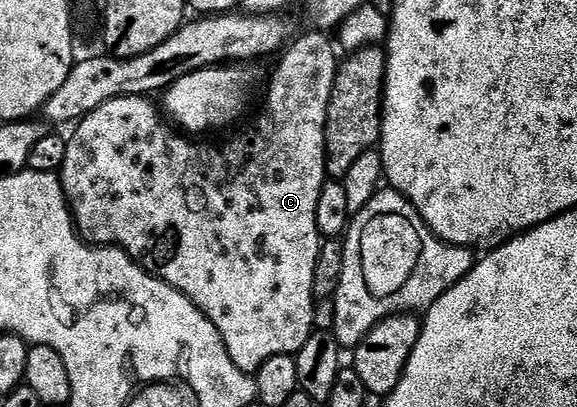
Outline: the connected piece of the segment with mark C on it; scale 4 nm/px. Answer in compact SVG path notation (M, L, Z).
M318 32L307 33L304 37L296 36L290 42L286 52L278 58L279 66L276 67L271 86L267 89L267 102L263 105L263 114L256 119L255 129L249 130L248 133L243 133L232 141L223 141L220 145L198 145L195 142L198 140L184 135L174 124L169 123L168 118L161 112L160 106L158 109L154 105L154 100L145 97L118 97L97 107L97 111L93 111L74 126L75 138L73 136L70 138L67 158L61 170L61 180L67 192L67 201L80 234L88 242L123 249L136 259L147 257L146 268L162 281L168 281L177 291L185 294L218 327L220 335L223 336L223 342L231 350L233 363L237 363L241 371L252 375L258 374L262 365L275 356L298 355L315 329L317 304L315 276L318 271L319 255L325 242L317 223L317 203L321 199L324 185L329 180L327 112L333 95L335 76L341 64L341 57L335 54L334 43L327 38L330 36L326 32Z

